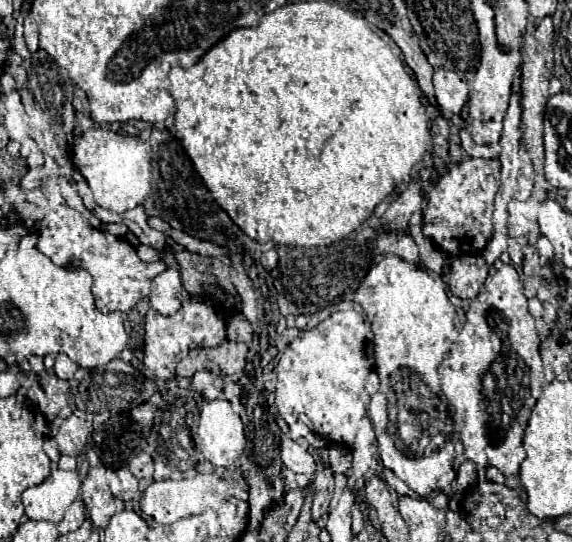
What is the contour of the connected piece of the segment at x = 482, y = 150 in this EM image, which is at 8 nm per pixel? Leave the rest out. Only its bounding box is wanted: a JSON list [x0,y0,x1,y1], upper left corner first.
[458,127,498,157]

